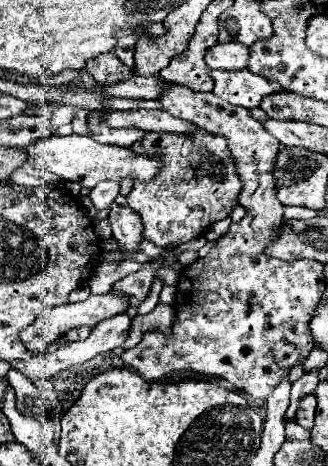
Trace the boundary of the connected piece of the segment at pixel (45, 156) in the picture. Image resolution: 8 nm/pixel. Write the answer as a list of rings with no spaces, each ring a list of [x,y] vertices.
[[[51,135],[45,139],[39,139],[39,143],[29,143],[25,149],[27,159],[37,165],[37,169],[47,169],[55,173],[63,181],[75,181],[81,183],[87,189],[93,189],[99,181],[103,179],[115,179],[119,181],[121,177],[131,177],[139,181],[149,181],[155,177],[159,171],[161,163],[151,157],[137,157],[129,147],[119,147],[119,145],[101,145],[93,141],[91,137],[81,137],[81,135]]]

